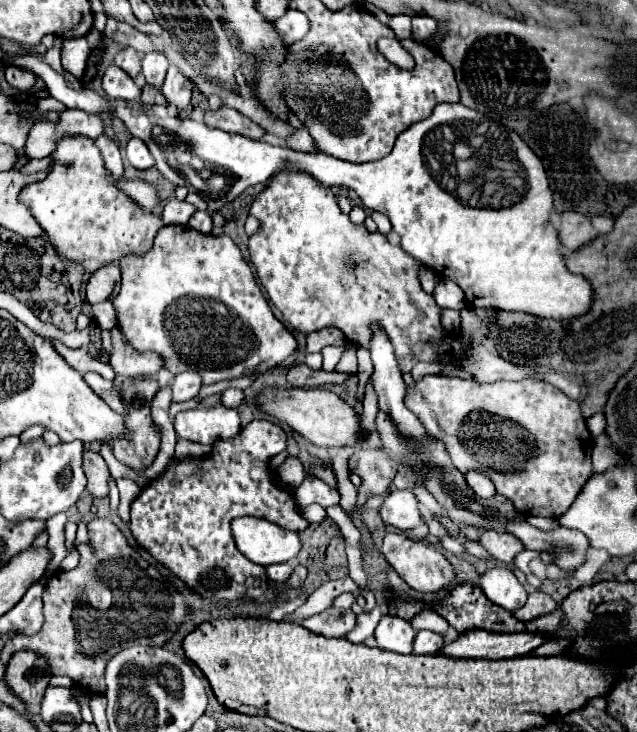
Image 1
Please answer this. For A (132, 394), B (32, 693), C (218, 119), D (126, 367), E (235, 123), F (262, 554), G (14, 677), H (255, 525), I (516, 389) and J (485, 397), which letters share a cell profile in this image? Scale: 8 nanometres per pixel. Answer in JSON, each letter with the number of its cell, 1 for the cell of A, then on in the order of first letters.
{"A":1,"B":2,"C":3,"D":4,"E":3,"F":5,"G":2,"H":5,"I":6,"J":6}

